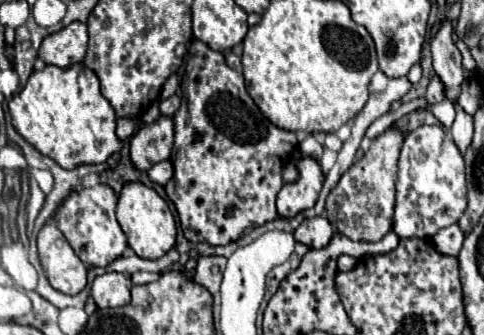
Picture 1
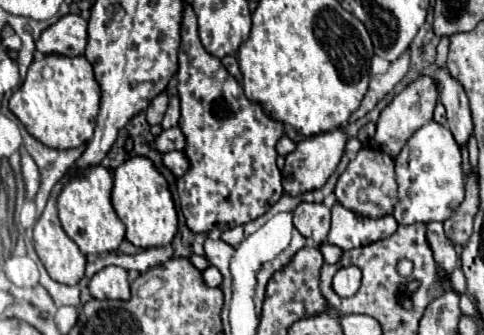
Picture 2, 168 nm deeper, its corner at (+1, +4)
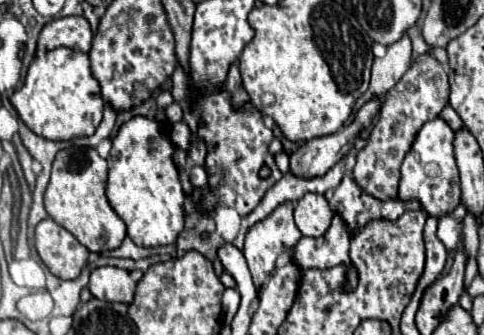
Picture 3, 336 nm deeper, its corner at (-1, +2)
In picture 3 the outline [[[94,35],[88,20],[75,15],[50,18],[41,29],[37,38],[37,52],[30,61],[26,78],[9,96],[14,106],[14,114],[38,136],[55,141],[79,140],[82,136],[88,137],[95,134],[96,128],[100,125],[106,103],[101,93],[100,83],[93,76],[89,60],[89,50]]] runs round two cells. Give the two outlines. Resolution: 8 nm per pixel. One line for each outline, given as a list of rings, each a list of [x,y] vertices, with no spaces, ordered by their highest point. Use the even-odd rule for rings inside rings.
[[[81,16],[53,17],[48,19],[37,38],[37,51],[65,47],[89,53],[95,33],[86,18]]]
[[[65,47],[37,51],[30,61],[26,78],[9,96],[22,122],[47,140],[66,141],[95,134],[105,109],[100,83],[91,69],[89,53]]]

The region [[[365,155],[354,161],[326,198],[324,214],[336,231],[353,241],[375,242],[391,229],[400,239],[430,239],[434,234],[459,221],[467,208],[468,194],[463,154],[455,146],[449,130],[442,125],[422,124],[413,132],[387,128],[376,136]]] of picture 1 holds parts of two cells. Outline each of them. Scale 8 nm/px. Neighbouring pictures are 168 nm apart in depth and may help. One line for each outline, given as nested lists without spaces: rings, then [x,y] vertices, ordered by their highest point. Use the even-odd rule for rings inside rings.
[[[423,123],[409,132],[398,160],[392,230],[400,239],[430,239],[442,228],[458,222],[467,203],[463,154],[455,146],[449,130],[442,125]]]
[[[387,128],[376,136],[364,156],[354,161],[326,198],[324,214],[336,231],[353,241],[375,242],[384,238],[393,226],[396,202],[396,178],[401,148],[408,136],[401,128]]]

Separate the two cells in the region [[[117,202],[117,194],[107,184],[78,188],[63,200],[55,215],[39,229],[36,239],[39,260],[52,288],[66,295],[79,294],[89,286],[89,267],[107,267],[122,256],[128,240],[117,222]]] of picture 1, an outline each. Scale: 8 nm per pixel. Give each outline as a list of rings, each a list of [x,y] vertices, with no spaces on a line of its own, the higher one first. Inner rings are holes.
[[[97,184],[92,188],[78,188],[71,192],[55,213],[59,230],[83,265],[88,267],[107,267],[115,259],[120,258],[128,247],[121,225],[117,222],[116,206],[118,196],[111,186]]]
[[[56,215],[50,216],[47,222],[43,224],[43,227],[39,229],[36,241],[41,266],[43,266],[47,281],[51,284],[52,288],[66,295],[75,295],[81,293],[81,291],[89,286],[87,283],[87,270],[89,267],[83,265],[79,256],[75,254],[69,242],[63,236],[63,232],[59,230]]]

